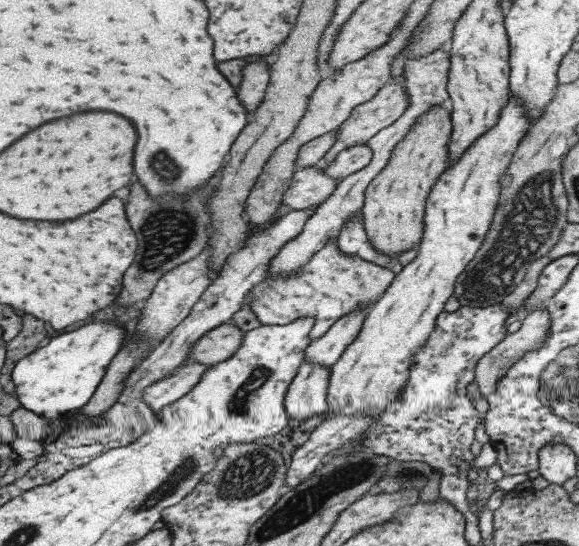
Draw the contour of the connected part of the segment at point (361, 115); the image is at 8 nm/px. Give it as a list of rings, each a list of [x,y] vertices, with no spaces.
[[[390,80],[384,88],[378,91],[374,99],[370,99],[370,101],[358,105],[358,107],[354,109],[352,116],[339,127],[337,130],[338,139],[336,139],[336,143],[332,145],[332,149],[330,149],[322,159],[323,164],[330,165],[330,163],[334,163],[336,157],[345,149],[367,144],[374,136],[380,133],[380,131],[383,131],[396,121],[399,121],[404,116],[407,107],[407,86],[405,86],[402,81]]]

